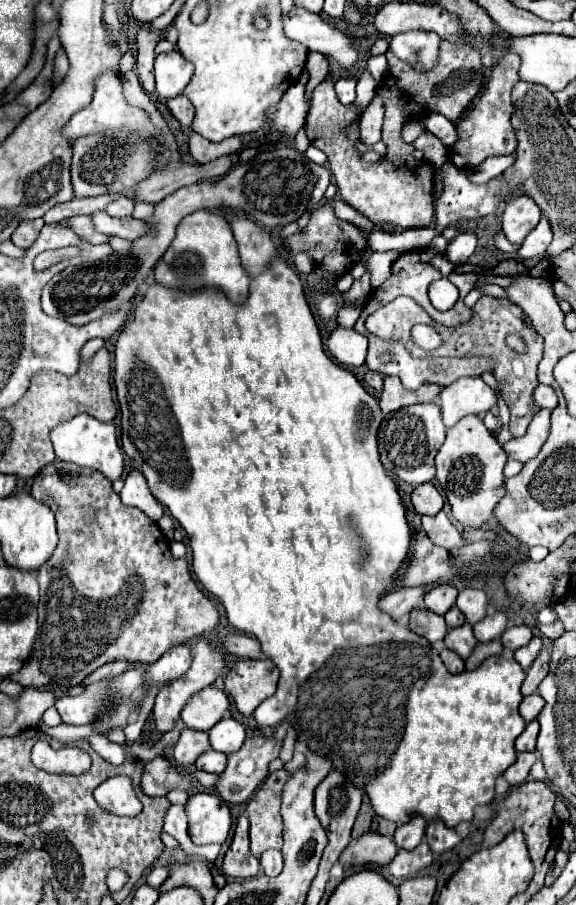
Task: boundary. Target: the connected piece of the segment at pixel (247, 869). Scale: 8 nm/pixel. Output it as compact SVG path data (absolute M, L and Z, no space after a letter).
M239 817L233 843L223 859L223 873L229 877L245 879L255 877L259 873L259 859L249 851L249 821L247 817Z

